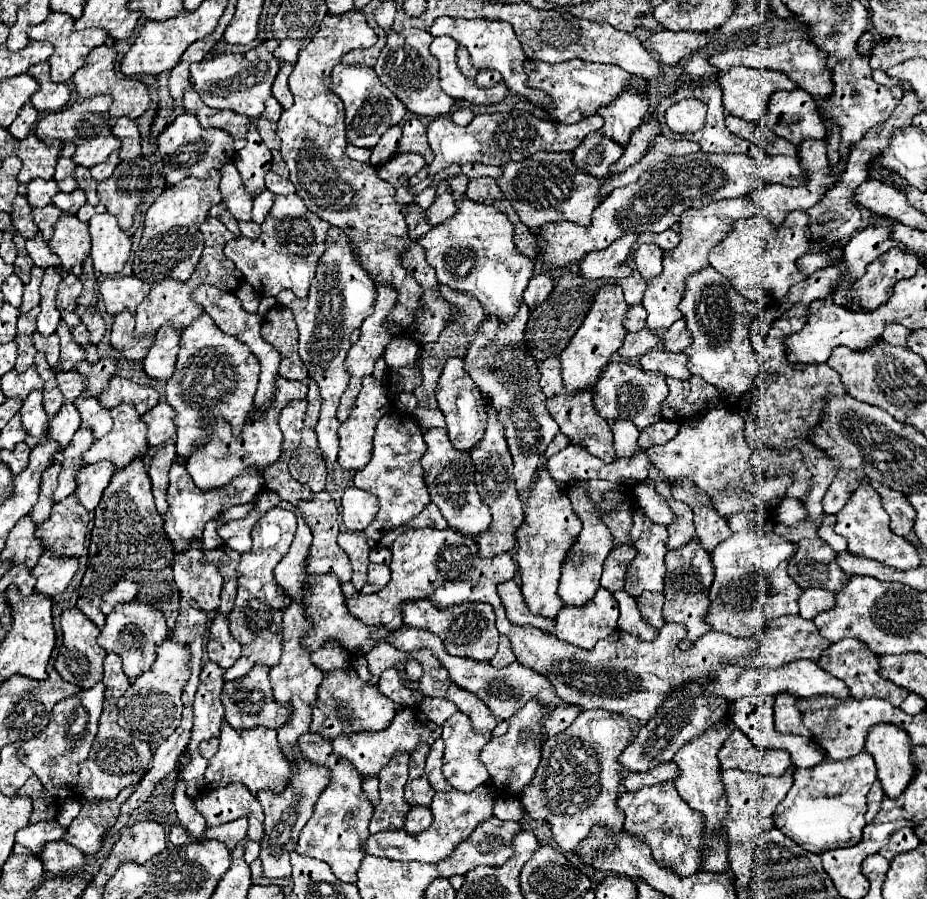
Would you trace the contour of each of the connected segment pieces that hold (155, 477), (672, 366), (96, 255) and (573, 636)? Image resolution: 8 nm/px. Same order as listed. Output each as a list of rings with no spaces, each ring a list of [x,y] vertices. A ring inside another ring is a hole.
[[[164,444],[152,458],[150,462],[150,478],[152,478],[152,488],[154,488],[154,498],[156,498],[156,510],[160,514],[164,514],[168,510],[166,504],[166,492],[168,492],[168,470],[172,466],[172,462],[176,460],[176,446]]]
[[[650,350],[648,354],[644,354],[640,358],[640,366],[644,370],[654,370],[654,372],[662,372],[666,374],[668,378],[678,378],[678,380],[688,380],[692,374],[690,370],[686,368],[686,354],[680,352],[680,354],[670,354],[666,350]]]
[[[108,212],[92,216],[88,226],[90,226],[90,236],[92,236],[90,256],[94,260],[96,272],[106,274],[106,276],[120,274],[124,264],[130,258],[132,240],[118,226],[118,220]]]
[[[598,588],[594,600],[582,608],[562,608],[556,618],[556,638],[580,648],[594,644],[616,632],[618,602],[604,588]]]

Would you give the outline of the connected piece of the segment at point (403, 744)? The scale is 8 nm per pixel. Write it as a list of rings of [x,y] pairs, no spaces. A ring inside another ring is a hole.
[[[402,708],[396,712],[392,724],[382,732],[360,732],[354,736],[338,736],[338,740],[332,742],[334,754],[348,760],[362,776],[378,776],[378,772],[392,760],[398,752],[414,752],[418,744],[434,744],[436,738],[440,738],[442,728],[430,722],[418,708]]]

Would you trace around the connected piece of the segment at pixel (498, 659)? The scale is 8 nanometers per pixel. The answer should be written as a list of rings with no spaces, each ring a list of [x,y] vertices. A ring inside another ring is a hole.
[[[502,634],[500,636],[500,646],[498,646],[498,652],[496,652],[496,656],[490,660],[490,664],[492,666],[508,666],[508,664],[512,664],[516,658],[514,658],[514,654],[512,654],[512,650],[510,650],[510,642],[506,640],[506,636]]]

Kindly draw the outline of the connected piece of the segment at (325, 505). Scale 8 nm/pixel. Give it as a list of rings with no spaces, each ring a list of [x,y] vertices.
[[[320,492],[320,494],[314,494],[312,500],[298,502],[296,508],[300,510],[304,522],[310,526],[312,536],[314,536],[312,546],[310,546],[310,554],[308,554],[308,562],[306,562],[306,572],[310,576],[332,572],[342,584],[348,582],[350,576],[352,576],[352,568],[350,568],[346,552],[336,542],[336,536],[338,536],[340,530],[338,530],[338,510],[336,510],[336,504],[334,504],[332,496],[328,492]]]

